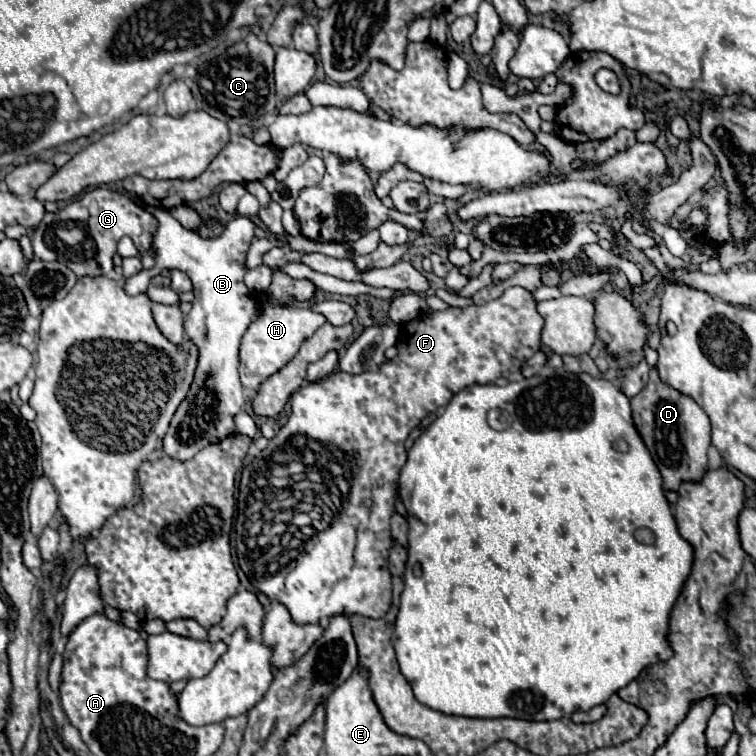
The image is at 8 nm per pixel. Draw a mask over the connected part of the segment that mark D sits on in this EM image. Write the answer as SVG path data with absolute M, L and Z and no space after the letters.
M657 368L649 370L647 386L631 398L635 426L647 444L661 476L665 490L677 490L683 480L701 480L707 470L707 448L711 444L709 416L687 394L661 382Z

